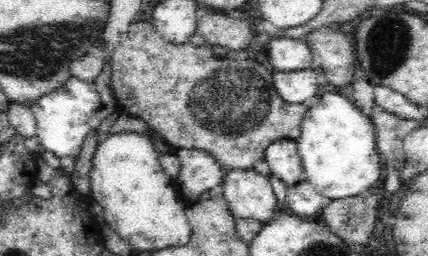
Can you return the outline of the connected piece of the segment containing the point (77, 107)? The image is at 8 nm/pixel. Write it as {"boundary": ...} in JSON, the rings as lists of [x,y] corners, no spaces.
{"boundary":[[[110,62],[103,63],[101,69],[101,73],[91,81],[83,81],[75,76],[69,77],[63,87],[39,97],[40,99],[31,105],[31,112],[36,119],[36,135],[44,151],[54,153],[57,157],[75,158],[81,153],[87,135],[91,131],[97,131],[105,117],[120,113],[110,85]]]}

